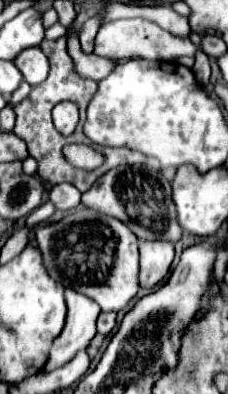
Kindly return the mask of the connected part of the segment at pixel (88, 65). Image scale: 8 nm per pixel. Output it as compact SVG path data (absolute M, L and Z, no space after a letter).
M73 23L69 27L69 31L67 31L67 47L69 47L69 55L73 57L81 77L89 77L93 81L101 81L117 67L117 63L111 61L111 59L101 59L101 57L93 55L93 53L89 53L89 55L83 53L81 47L79 47L79 33L75 31Z

